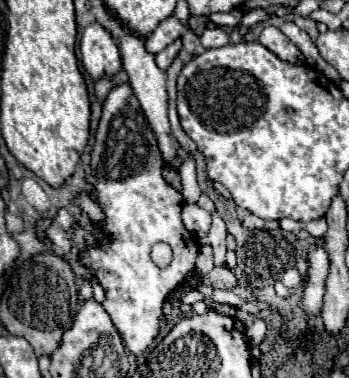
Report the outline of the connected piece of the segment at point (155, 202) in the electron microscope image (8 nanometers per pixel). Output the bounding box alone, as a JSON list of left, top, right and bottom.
[82,83,198,355]

